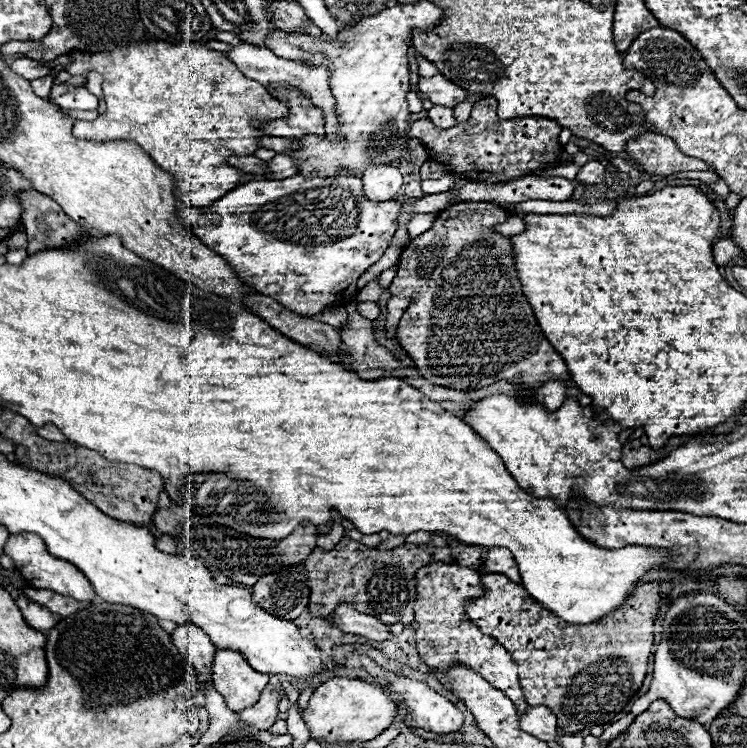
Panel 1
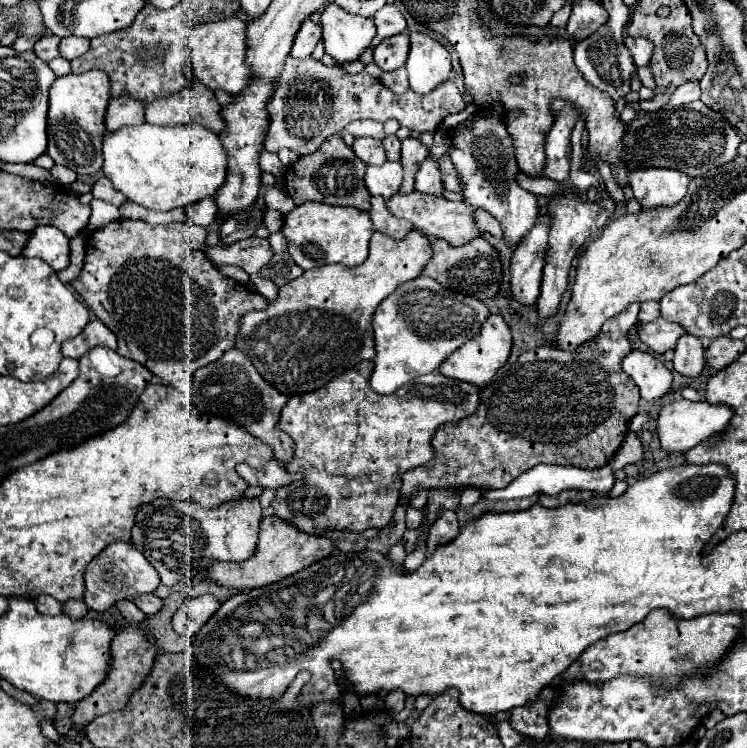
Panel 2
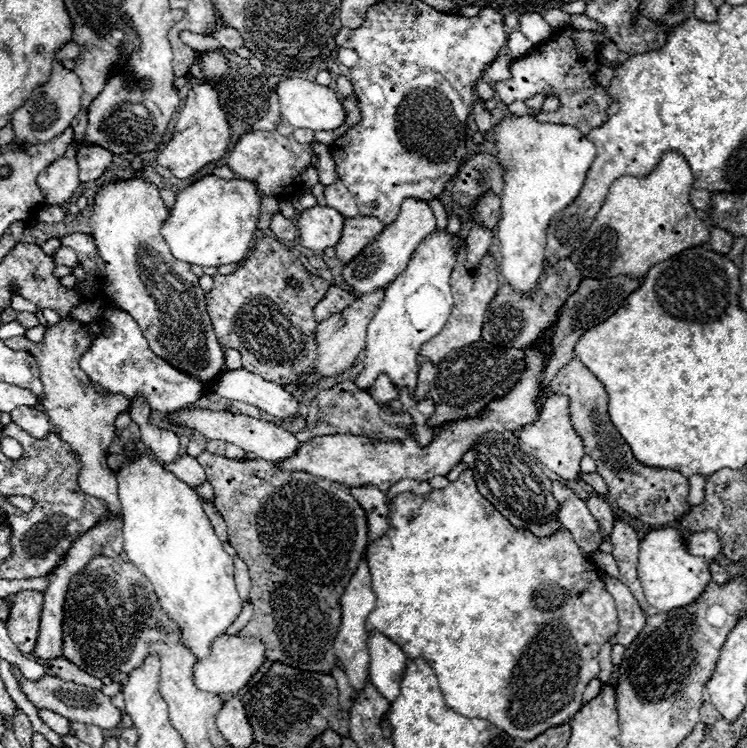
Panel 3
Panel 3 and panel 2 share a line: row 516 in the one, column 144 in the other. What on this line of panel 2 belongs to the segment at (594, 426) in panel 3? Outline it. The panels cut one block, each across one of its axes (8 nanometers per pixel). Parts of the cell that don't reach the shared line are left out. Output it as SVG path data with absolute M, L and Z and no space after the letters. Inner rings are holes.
M134 626L120 630L112 642L112 666L108 670L108 678L96 688L96 692L92 692L88 698L74 704L76 706L76 710L72 714L74 728L82 728L82 726L90 724L94 718L104 716L108 712L122 710L128 704L132 692L136 688L140 688L142 682L146 680L146 676L150 674L154 658L156 658L156 648L152 646L152 642L148 640L148 636L142 630L136 630Z

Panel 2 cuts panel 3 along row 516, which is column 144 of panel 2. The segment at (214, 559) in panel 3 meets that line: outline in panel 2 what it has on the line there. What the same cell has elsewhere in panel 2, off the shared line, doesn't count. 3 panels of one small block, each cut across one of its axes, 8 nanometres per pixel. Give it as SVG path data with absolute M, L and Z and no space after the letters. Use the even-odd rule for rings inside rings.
M184 124L184 126L126 126L116 132L108 132L104 136L104 174L110 178L112 186L122 192L130 202L136 202L154 212L168 212L174 208L186 208L198 200L212 198L216 190L226 180L228 154L222 148L218 136L200 124Z

